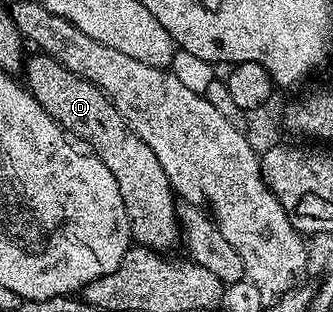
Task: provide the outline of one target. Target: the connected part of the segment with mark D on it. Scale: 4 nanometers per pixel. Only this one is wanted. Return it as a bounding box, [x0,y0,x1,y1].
[23,51,182,251]

